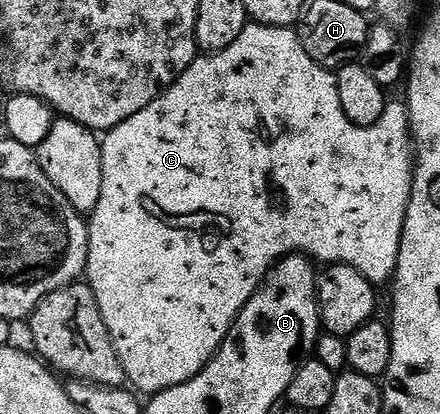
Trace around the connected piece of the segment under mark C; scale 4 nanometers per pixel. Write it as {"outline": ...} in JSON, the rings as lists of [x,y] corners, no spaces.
{"outline":[[[249,24],[241,36],[229,44],[229,48],[220,54],[196,57],[195,63],[168,90],[163,91],[153,105],[102,135],[101,200],[97,200],[97,208],[89,215],[85,281],[93,296],[97,296],[97,308],[101,308],[105,328],[109,328],[109,336],[125,368],[127,382],[140,395],[154,396],[177,384],[185,384],[200,374],[219,351],[241,308],[245,308],[247,301],[263,285],[272,266],[289,254],[301,254],[316,263],[357,268],[365,280],[376,284],[390,283],[394,279],[413,177],[411,123],[405,120],[402,105],[391,104],[376,126],[355,126],[341,108],[335,79],[332,71],[319,66],[309,52],[305,52],[302,37],[294,29]]]}

